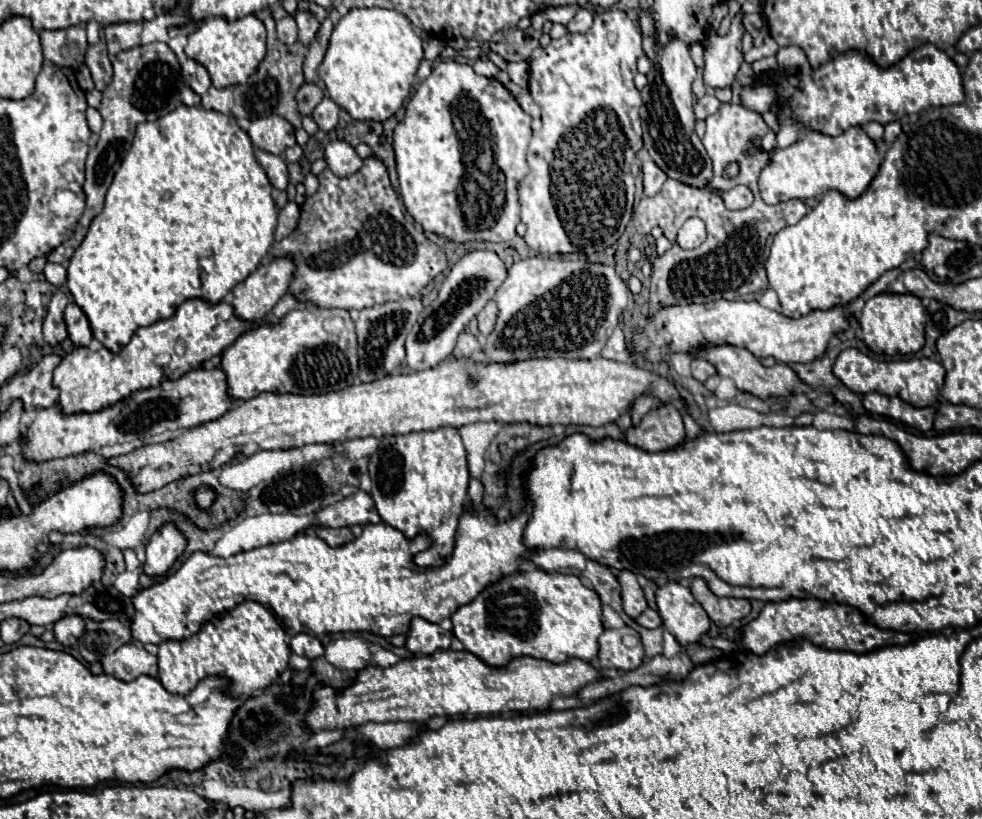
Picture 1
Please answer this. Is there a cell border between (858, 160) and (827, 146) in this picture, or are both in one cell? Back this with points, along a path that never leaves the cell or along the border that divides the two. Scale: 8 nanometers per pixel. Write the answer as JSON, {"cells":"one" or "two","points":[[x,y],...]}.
{"cells":"one","points":[[844,151]]}

